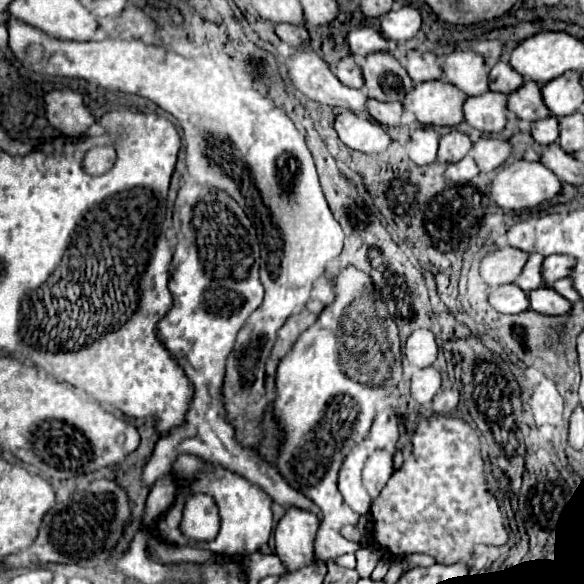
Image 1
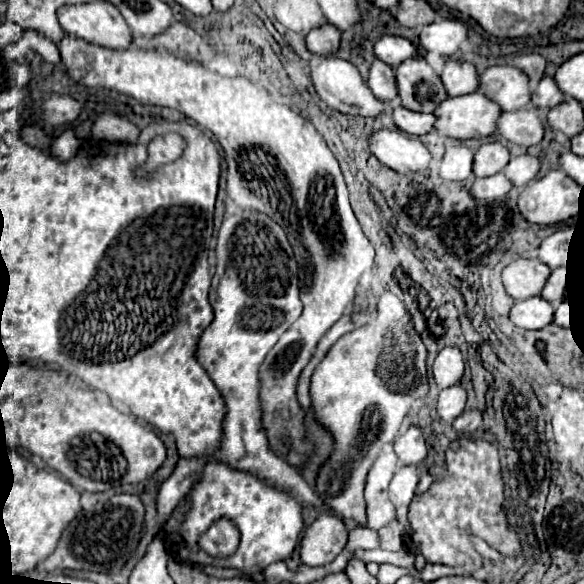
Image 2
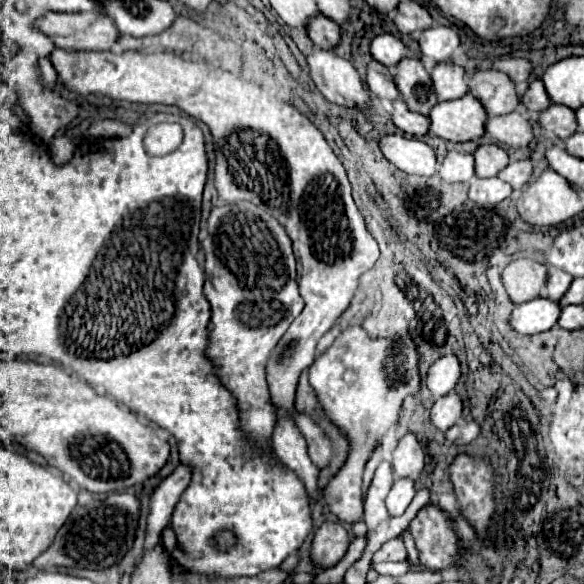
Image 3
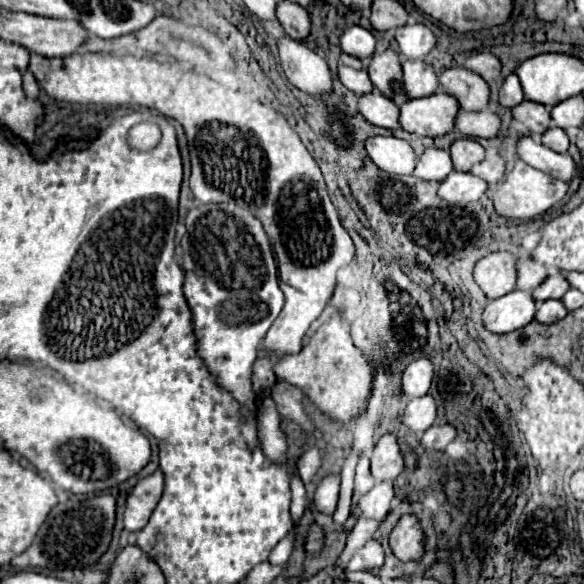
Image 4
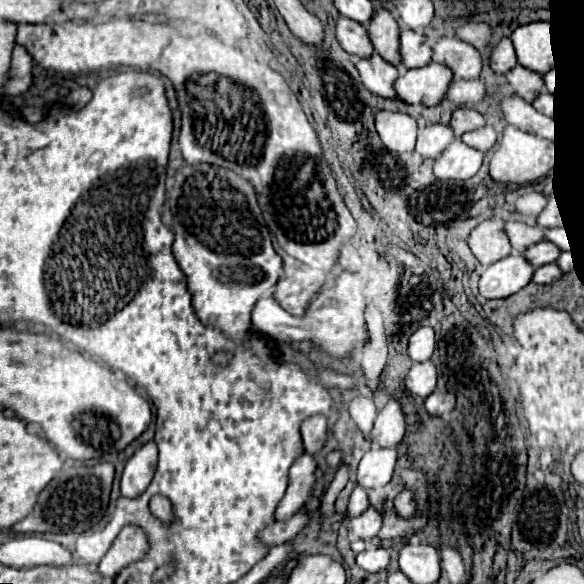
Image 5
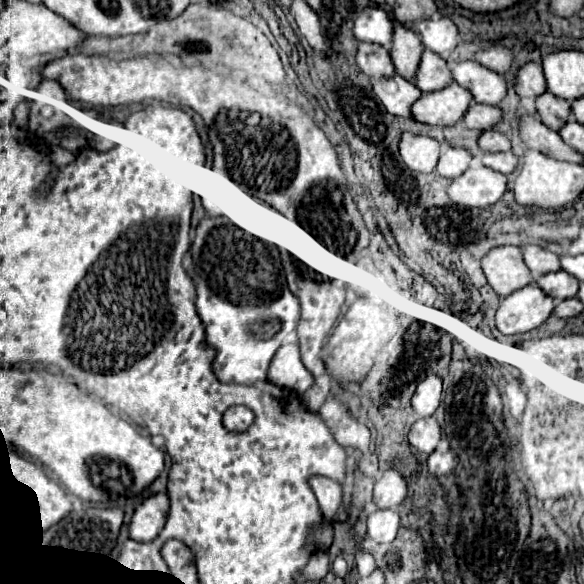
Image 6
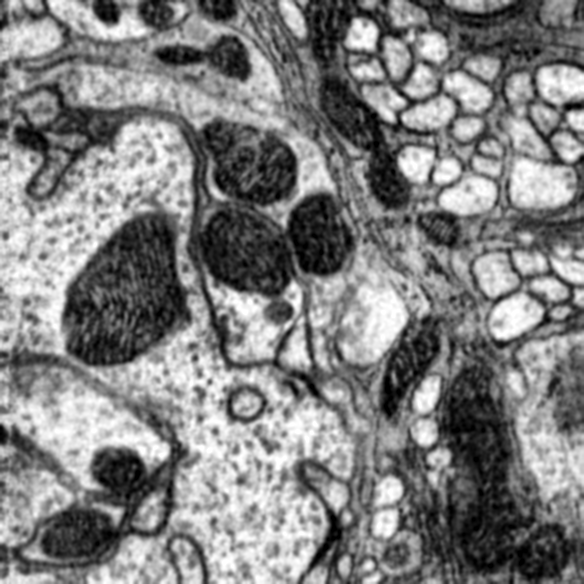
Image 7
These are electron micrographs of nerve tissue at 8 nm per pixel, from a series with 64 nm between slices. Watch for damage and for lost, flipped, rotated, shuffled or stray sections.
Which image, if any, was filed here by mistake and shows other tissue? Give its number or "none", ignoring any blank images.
none

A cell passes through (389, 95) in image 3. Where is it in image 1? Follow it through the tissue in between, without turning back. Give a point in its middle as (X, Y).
(350, 74)

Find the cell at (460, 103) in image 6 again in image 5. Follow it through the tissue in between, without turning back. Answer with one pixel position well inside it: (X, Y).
(428, 86)

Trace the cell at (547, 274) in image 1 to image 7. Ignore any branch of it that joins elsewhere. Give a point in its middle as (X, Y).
(550, 288)

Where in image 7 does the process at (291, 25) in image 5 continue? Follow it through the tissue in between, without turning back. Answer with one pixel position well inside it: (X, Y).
(294, 17)

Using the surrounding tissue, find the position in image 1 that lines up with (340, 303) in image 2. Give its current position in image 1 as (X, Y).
(307, 287)

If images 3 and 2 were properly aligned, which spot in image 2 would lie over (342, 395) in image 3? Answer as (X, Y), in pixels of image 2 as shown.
(344, 393)

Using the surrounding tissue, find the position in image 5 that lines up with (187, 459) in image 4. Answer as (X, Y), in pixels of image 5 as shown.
(184, 421)

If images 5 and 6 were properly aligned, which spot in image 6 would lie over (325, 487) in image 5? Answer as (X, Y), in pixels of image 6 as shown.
(336, 538)

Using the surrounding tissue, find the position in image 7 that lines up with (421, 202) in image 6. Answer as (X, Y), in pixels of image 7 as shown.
(417, 209)

